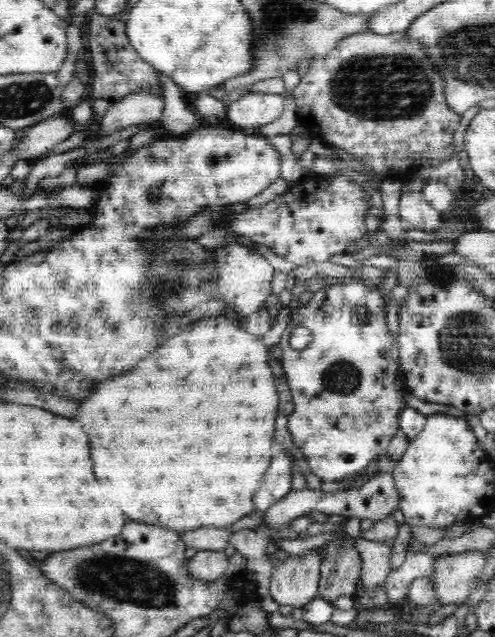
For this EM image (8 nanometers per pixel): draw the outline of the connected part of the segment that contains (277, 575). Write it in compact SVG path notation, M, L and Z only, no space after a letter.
M313 549L303 556L289 556L287 561L274 567L269 594L281 604L302 608L317 597L320 587L320 566L324 554Z

